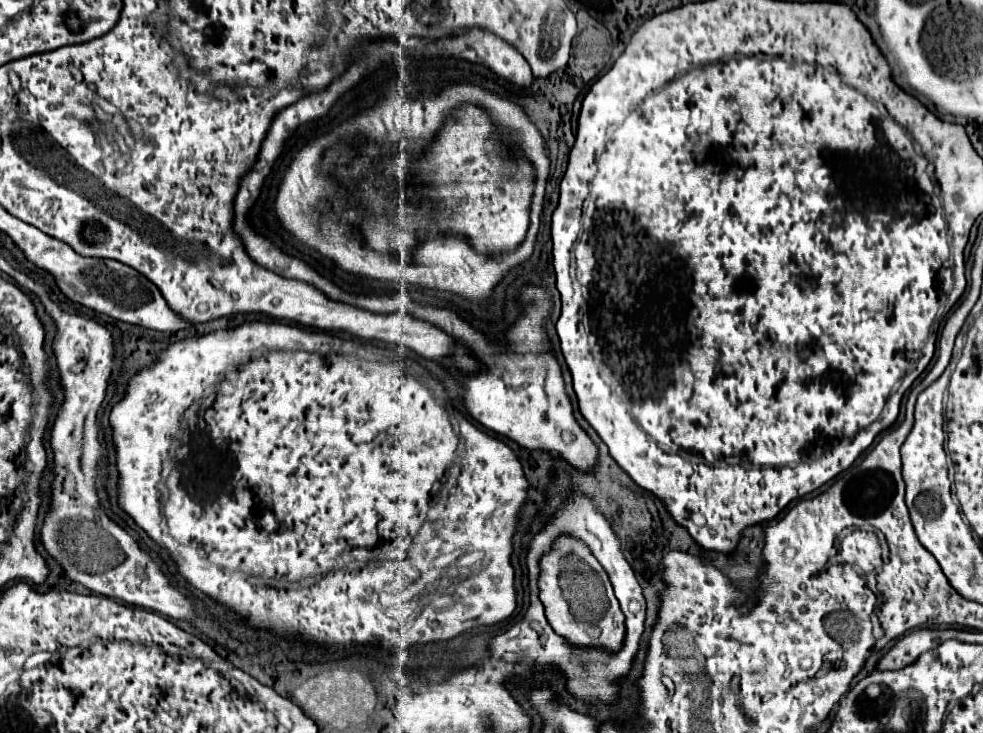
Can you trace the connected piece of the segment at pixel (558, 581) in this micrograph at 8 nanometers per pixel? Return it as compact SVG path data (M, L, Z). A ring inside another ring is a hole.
M560 537L554 549L542 559L540 599L554 631L576 647L620 651L624 643L624 613L614 597L610 579L590 549L576 537Z

